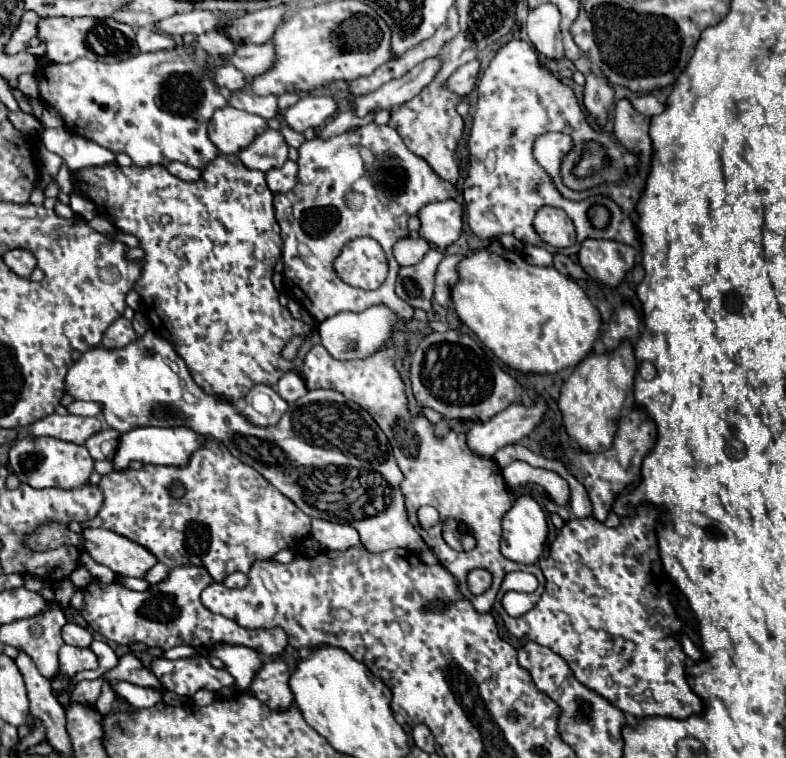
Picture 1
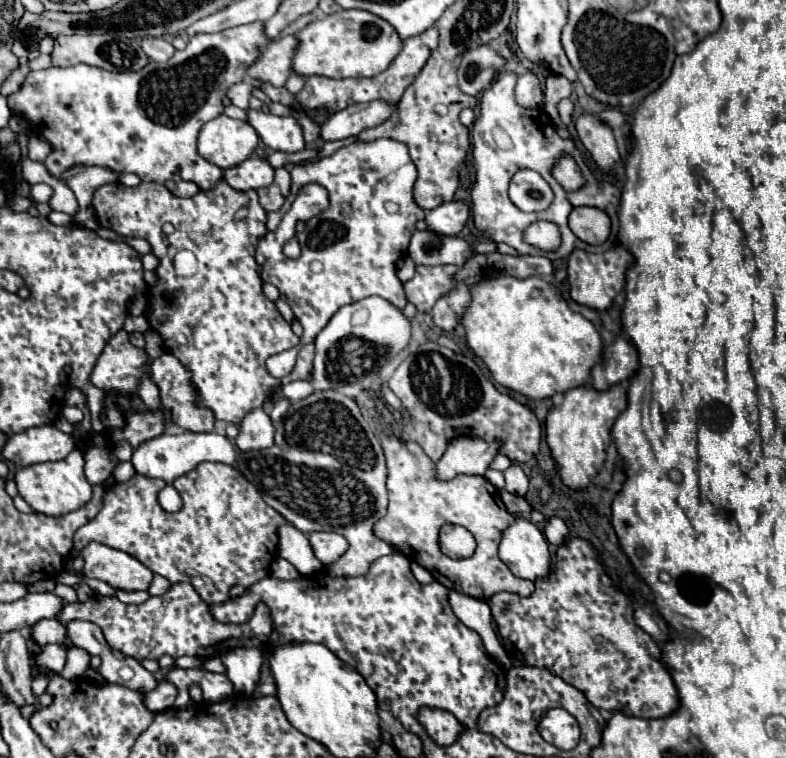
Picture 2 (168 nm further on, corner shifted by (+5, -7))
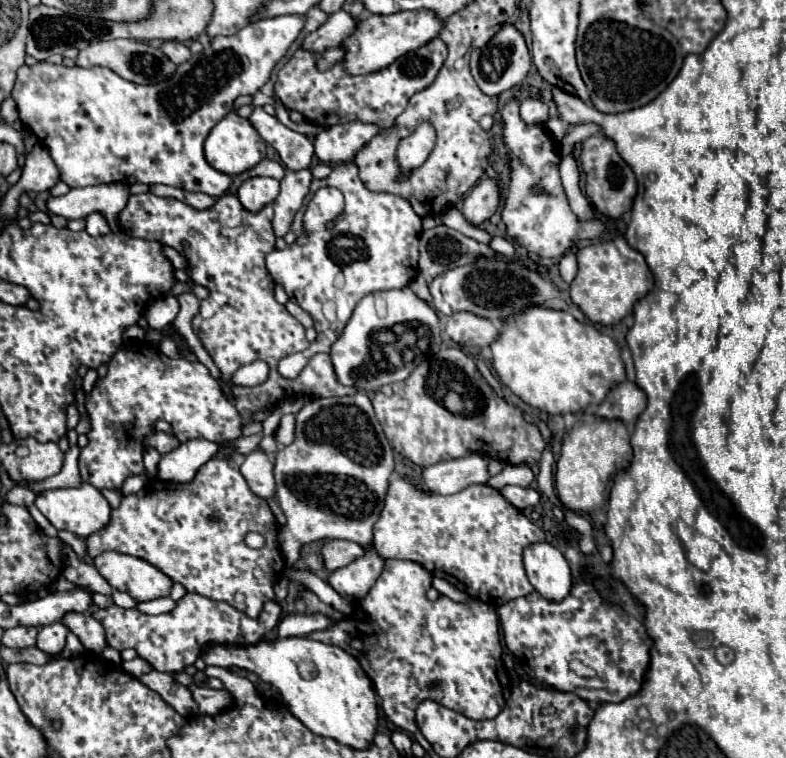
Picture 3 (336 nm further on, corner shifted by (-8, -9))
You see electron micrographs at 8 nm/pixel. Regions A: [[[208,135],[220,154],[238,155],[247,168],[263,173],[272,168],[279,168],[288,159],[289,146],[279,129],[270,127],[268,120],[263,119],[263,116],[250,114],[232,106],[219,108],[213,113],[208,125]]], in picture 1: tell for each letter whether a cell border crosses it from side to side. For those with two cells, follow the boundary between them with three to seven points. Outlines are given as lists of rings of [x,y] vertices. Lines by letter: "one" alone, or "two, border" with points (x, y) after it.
A: two, border (269, 126), (259, 133), (238, 154)

